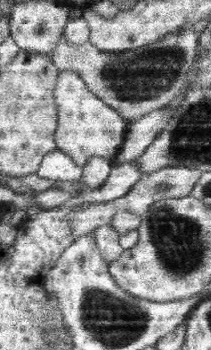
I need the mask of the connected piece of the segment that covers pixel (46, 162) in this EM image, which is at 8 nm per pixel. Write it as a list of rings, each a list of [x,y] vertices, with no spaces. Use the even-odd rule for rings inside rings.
[[[57,149],[44,156],[36,173],[47,180],[77,181],[83,179],[84,170],[68,154]]]

